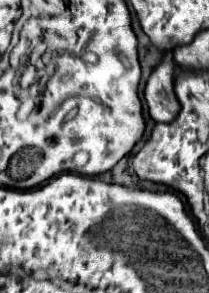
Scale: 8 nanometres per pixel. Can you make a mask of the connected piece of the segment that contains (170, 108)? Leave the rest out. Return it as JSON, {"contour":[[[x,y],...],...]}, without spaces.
{"contour":[[[166,54],[162,64],[152,72],[146,82],[144,98],[148,104],[148,112],[154,122],[172,122],[180,110],[178,98],[174,94],[172,80],[172,54]]]}

